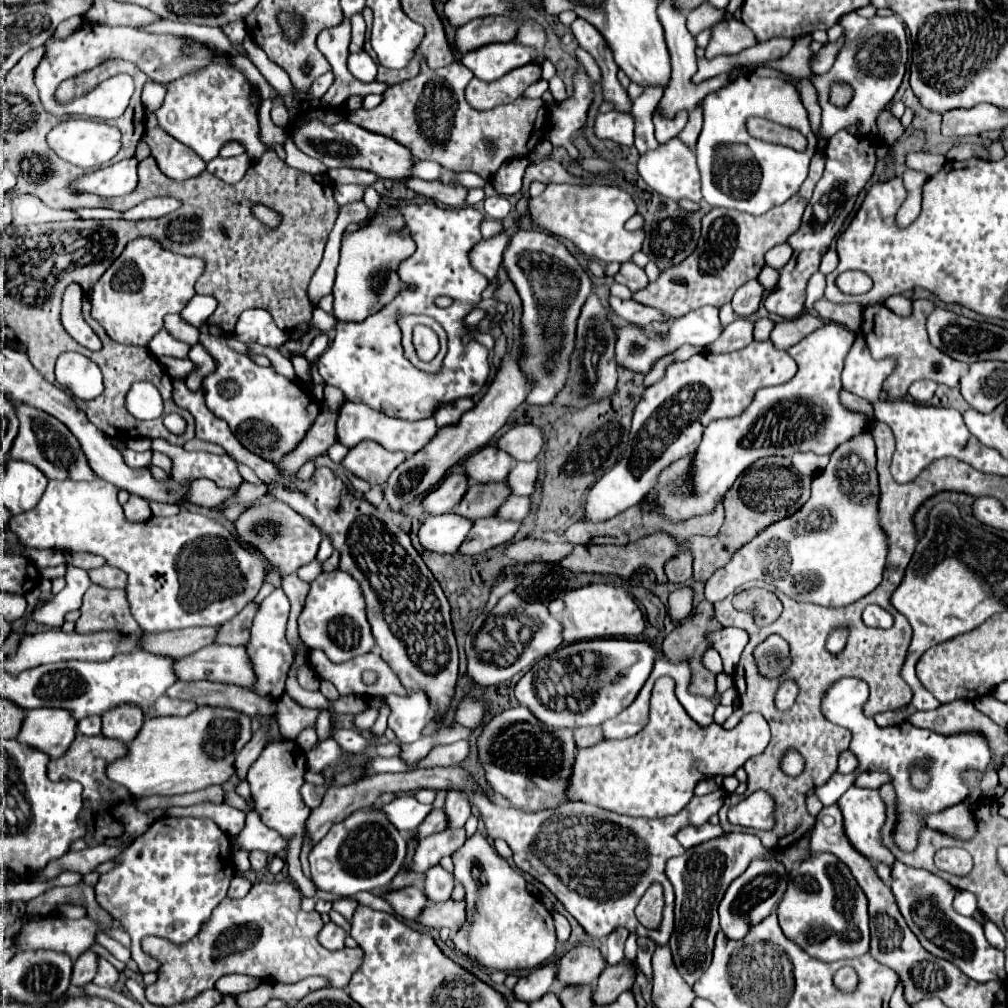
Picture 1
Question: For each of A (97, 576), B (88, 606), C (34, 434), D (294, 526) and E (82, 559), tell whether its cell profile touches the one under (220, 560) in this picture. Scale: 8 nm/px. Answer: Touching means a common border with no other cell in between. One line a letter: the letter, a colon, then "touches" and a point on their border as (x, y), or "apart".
A: touches (120, 570)
B: touches (130, 611)
C: touches (72, 479)
D: touches (249, 547)
E: touches (87, 552)

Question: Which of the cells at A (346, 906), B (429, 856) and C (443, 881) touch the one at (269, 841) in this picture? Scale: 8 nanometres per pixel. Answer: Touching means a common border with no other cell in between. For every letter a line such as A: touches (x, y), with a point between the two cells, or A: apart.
A: apart
B: apart
C: apart

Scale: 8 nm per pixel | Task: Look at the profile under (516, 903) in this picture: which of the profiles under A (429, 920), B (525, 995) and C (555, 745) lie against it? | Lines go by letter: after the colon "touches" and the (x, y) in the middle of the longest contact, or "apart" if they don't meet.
A: touches (464, 919)
B: touches (535, 968)
C: apart

